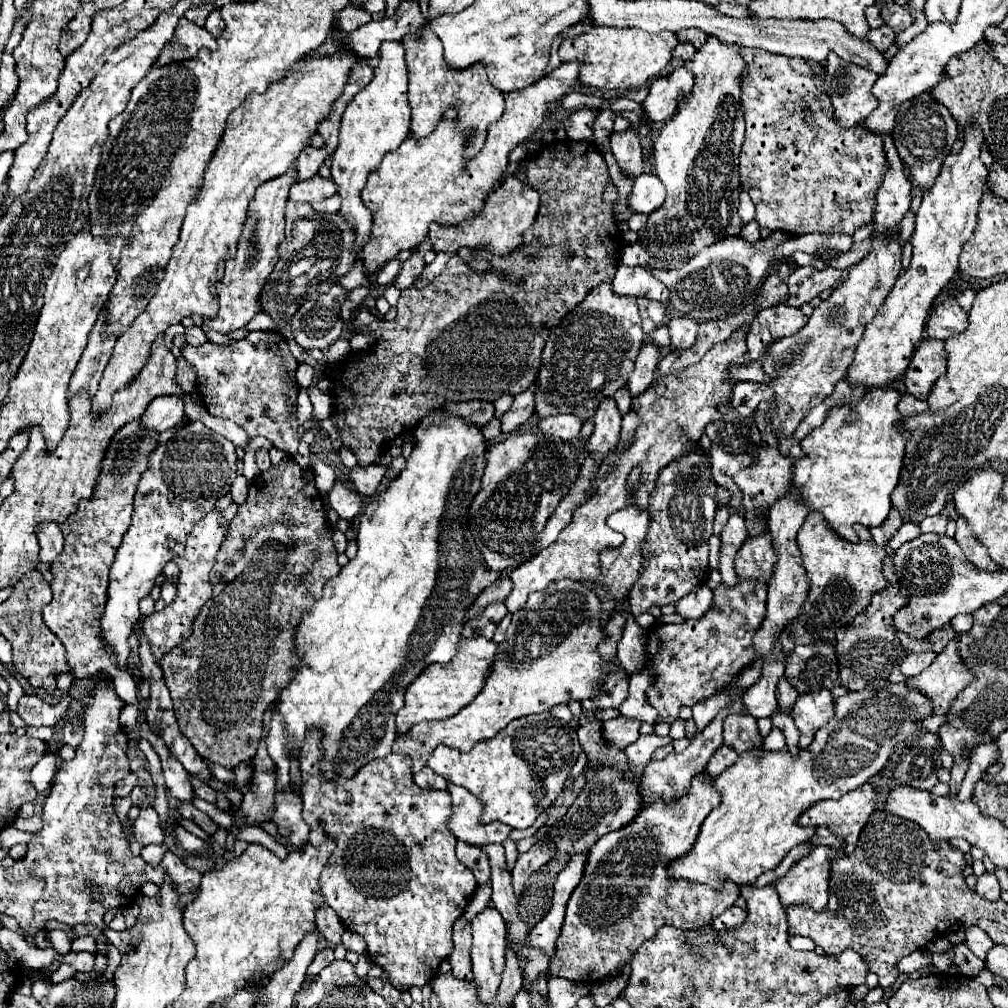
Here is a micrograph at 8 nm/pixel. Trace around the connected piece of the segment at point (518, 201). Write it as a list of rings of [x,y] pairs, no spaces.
[[[511,175],[499,191],[491,193],[485,199],[483,209],[477,215],[473,215],[471,219],[467,219],[463,225],[455,225],[455,227],[431,225],[429,241],[431,241],[435,253],[445,251],[449,255],[455,255],[461,247],[467,247],[471,251],[485,249],[493,255],[503,257],[503,255],[509,255],[511,251],[515,251],[517,247],[521,247],[523,233],[527,229],[531,229],[531,225],[535,223],[537,209],[539,209],[539,193],[535,189],[531,189],[529,185],[521,183],[515,175]]]

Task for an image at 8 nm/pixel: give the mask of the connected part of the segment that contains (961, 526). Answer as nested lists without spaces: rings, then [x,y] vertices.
[[[957,519],[957,535],[955,535],[955,541],[959,543],[963,555],[975,565],[975,567],[981,567],[983,571],[1003,571],[997,563],[993,563],[987,555],[987,549],[971,535],[965,519]]]

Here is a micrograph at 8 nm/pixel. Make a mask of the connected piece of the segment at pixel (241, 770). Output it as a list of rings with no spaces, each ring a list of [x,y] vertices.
[[[241,763],[233,773],[237,775],[237,781],[235,781],[233,785],[235,785],[235,787],[239,787],[239,789],[245,789],[245,787],[247,787],[247,783],[245,783],[245,781],[249,781],[249,779],[251,779],[249,763]]]

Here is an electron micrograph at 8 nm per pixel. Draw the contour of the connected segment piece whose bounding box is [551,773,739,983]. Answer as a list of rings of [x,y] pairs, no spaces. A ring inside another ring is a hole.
[[[699,773],[693,777],[689,793],[679,801],[659,801],[641,811],[627,827],[599,839],[589,853],[585,875],[567,903],[563,929],[551,959],[551,977],[597,983],[615,967],[631,961],[637,947],[651,939],[661,925],[699,929],[735,903],[739,897],[737,885],[725,883],[723,891],[713,891],[707,885],[673,883],[665,867],[669,859],[677,859],[693,847],[701,823],[719,803],[721,797],[713,787],[713,779]]]

